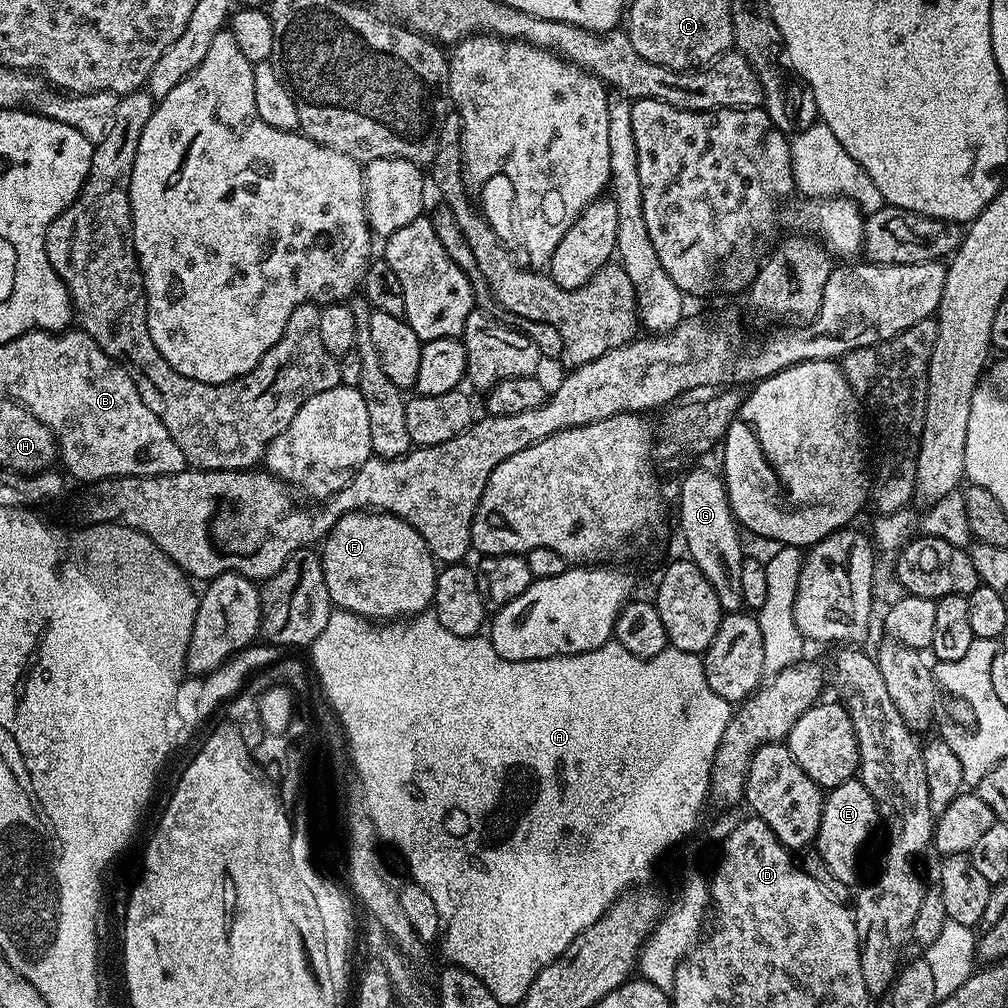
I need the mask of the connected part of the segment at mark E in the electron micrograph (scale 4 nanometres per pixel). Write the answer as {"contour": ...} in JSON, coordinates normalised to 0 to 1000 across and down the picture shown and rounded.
{"contour":[[[852,772],[835,776],[818,789],[815,815],[812,819],[812,827],[808,834],[809,844],[815,847],[823,867],[831,871],[831,875],[842,879],[848,878],[849,864],[853,861],[853,844],[861,837],[865,824],[870,824],[873,809],[869,803],[867,792],[863,792],[863,784]]]}

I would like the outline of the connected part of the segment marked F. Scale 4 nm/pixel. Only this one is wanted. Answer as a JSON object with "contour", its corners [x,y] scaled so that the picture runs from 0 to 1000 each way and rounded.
{"contour":[[[368,506],[344,508],[320,537],[319,555],[326,592],[334,604],[363,611],[370,617],[389,617],[426,606],[431,593],[435,557],[419,530],[397,512]]]}

